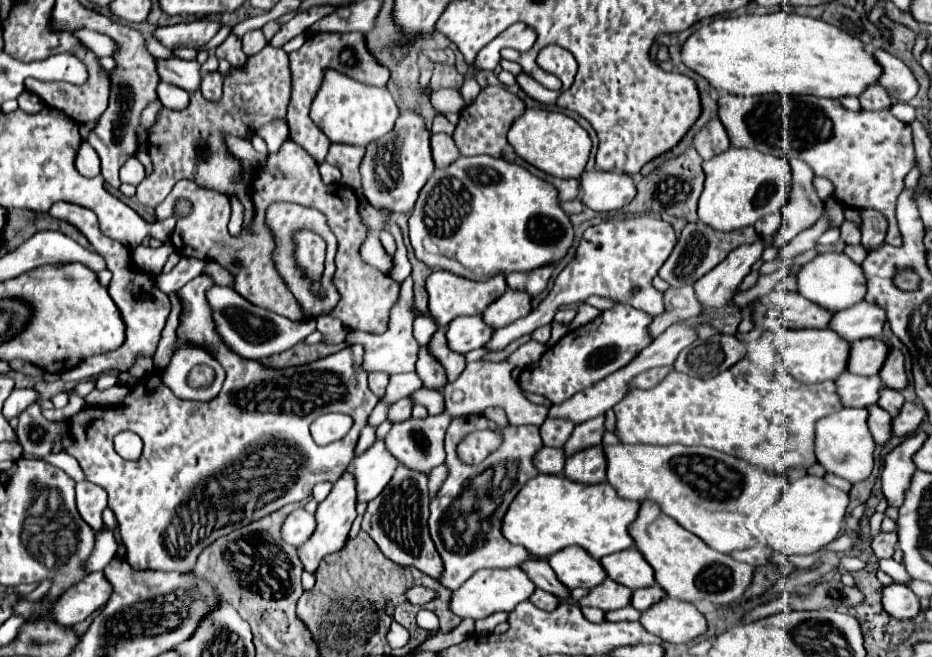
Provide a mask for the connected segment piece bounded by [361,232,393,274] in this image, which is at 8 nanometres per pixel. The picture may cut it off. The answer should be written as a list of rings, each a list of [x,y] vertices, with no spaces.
[[[373,232],[367,234],[367,238],[365,238],[363,246],[361,246],[361,258],[363,258],[367,264],[379,268],[379,270],[385,272],[385,274],[387,274],[387,272],[391,270],[391,266],[393,266],[393,264],[391,264],[391,256],[385,252],[385,248],[383,248],[379,236],[373,234]]]

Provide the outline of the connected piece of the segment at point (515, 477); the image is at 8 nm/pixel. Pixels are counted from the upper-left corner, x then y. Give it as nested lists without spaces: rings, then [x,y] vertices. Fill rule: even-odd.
[[[481,414],[461,416],[451,422],[445,436],[447,480],[441,484],[439,492],[435,494],[435,498],[431,498],[429,504],[429,532],[443,560],[443,572],[439,582],[447,590],[457,590],[473,572],[481,568],[511,568],[531,558],[531,554],[523,546],[511,544],[501,534],[501,520],[523,484],[537,474],[531,460],[533,454],[543,446],[539,426],[507,426],[503,430],[501,448],[493,452],[485,462],[477,466],[461,464],[455,446],[469,432],[483,428],[495,428],[495,424],[491,420],[485,420],[485,416]]]

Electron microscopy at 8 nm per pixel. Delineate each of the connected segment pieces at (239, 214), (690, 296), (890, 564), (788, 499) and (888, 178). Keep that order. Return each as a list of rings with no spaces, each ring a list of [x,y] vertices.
[[[230,198],[233,200],[233,204],[231,204],[231,208],[237,208],[237,212],[233,212],[233,216],[231,216],[231,222],[229,222],[229,234],[231,236],[239,236],[241,234],[241,230],[243,230],[243,206],[239,204],[239,199]]]
[[[679,288],[679,290],[667,290],[665,292],[665,314],[653,318],[649,324],[649,334],[659,336],[665,328],[671,324],[685,320],[685,318],[695,318],[701,314],[701,304],[697,304],[693,288]]]
[[[893,558],[880,559],[878,562],[879,569],[889,574],[895,583],[906,585],[911,580],[903,562],[896,562]]]
[[[805,474],[803,478],[791,482],[783,490],[779,502],[773,506],[771,536],[765,536],[767,544],[785,556],[817,552],[837,538],[847,504],[849,496],[845,492],[839,492],[839,488],[829,486],[823,478]]]
[[[721,92],[719,118],[735,148],[753,148],[759,152],[777,148],[787,158],[803,160],[817,176],[833,182],[837,202],[881,212],[889,224],[885,242],[891,246],[901,244],[895,204],[903,192],[905,176],[915,166],[915,150],[911,126],[899,122],[889,110],[851,112],[839,100],[815,96],[731,96],[729,92]]]

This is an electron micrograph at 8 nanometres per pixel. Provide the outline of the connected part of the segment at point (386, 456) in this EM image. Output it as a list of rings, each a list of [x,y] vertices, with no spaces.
[[[377,440],[365,454],[353,460],[353,476],[357,480],[357,502],[371,502],[389,484],[397,460]]]

